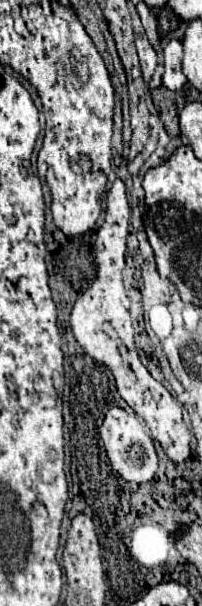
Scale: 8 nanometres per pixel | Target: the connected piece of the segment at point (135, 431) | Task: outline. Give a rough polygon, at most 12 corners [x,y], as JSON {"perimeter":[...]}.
{"perimeter":[[120,406],[100,426],[112,468],[140,484],[158,458],[146,426]]}

